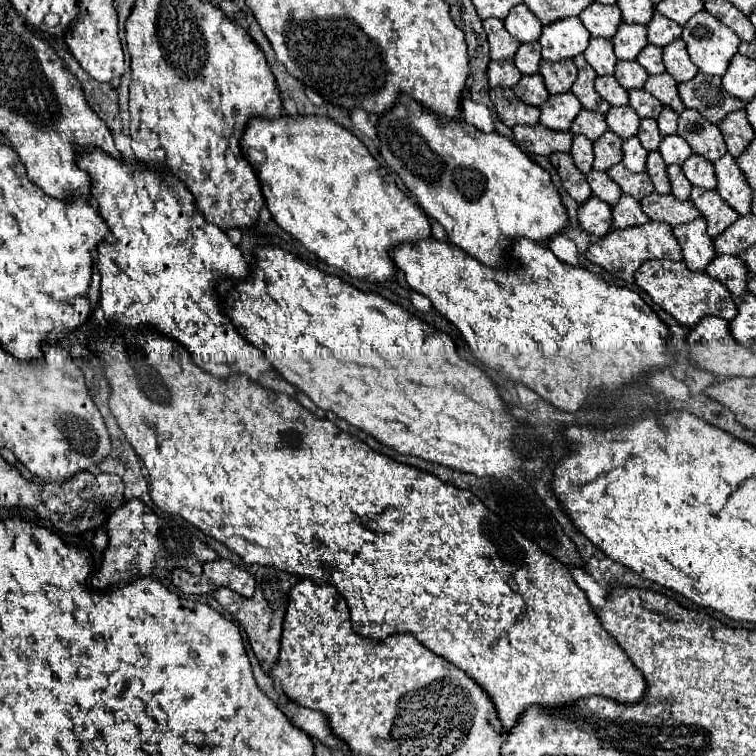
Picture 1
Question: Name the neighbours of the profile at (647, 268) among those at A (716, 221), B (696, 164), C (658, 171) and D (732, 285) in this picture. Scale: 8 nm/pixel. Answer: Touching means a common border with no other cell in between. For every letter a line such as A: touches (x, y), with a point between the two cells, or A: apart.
A: apart
B: apart
C: apart
D: touches (718, 281)

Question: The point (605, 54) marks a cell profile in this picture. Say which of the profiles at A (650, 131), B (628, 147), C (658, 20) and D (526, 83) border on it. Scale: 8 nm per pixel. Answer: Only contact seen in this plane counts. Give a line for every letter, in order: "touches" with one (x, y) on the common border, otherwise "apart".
A: apart
B: apart
C: apart
D: apart

